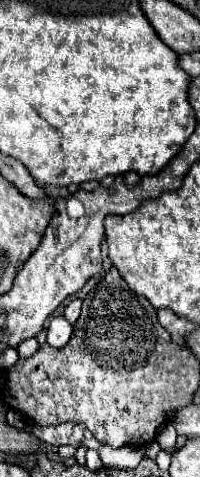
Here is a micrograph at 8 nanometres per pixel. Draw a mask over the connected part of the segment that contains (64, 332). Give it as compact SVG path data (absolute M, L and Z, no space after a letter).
M55 316L49 324L49 334L47 334L47 342L55 348L61 348L69 342L73 334L73 326L63 318L63 316Z

